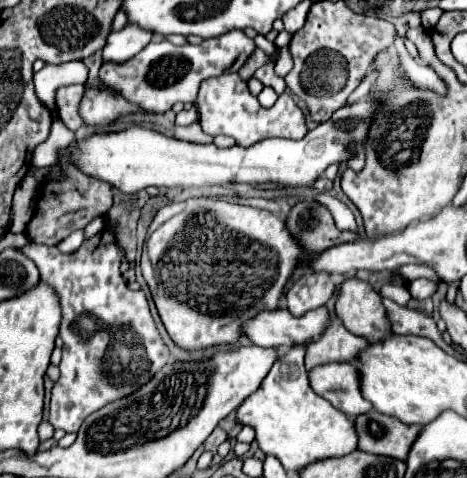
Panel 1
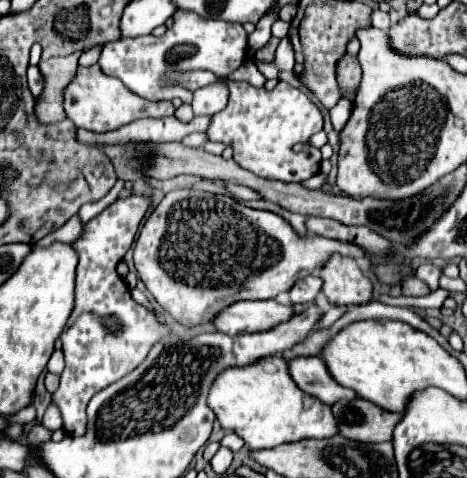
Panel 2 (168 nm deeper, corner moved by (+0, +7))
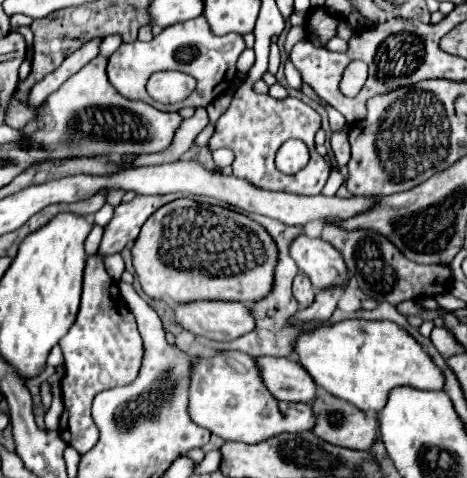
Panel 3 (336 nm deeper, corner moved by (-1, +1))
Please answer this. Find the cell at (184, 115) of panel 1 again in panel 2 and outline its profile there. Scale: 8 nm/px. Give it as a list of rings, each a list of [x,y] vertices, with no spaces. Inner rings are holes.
[[[219,81],[213,85],[207,85],[203,89],[197,89],[193,93],[193,111],[195,115],[215,115],[219,113],[229,101],[227,93],[227,83]]]

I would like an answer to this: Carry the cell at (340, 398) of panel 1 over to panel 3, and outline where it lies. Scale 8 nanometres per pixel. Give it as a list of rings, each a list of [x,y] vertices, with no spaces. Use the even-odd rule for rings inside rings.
[[[258,357],[260,373],[266,387],[284,401],[312,403],[318,395],[318,385],[308,371],[290,357]]]

